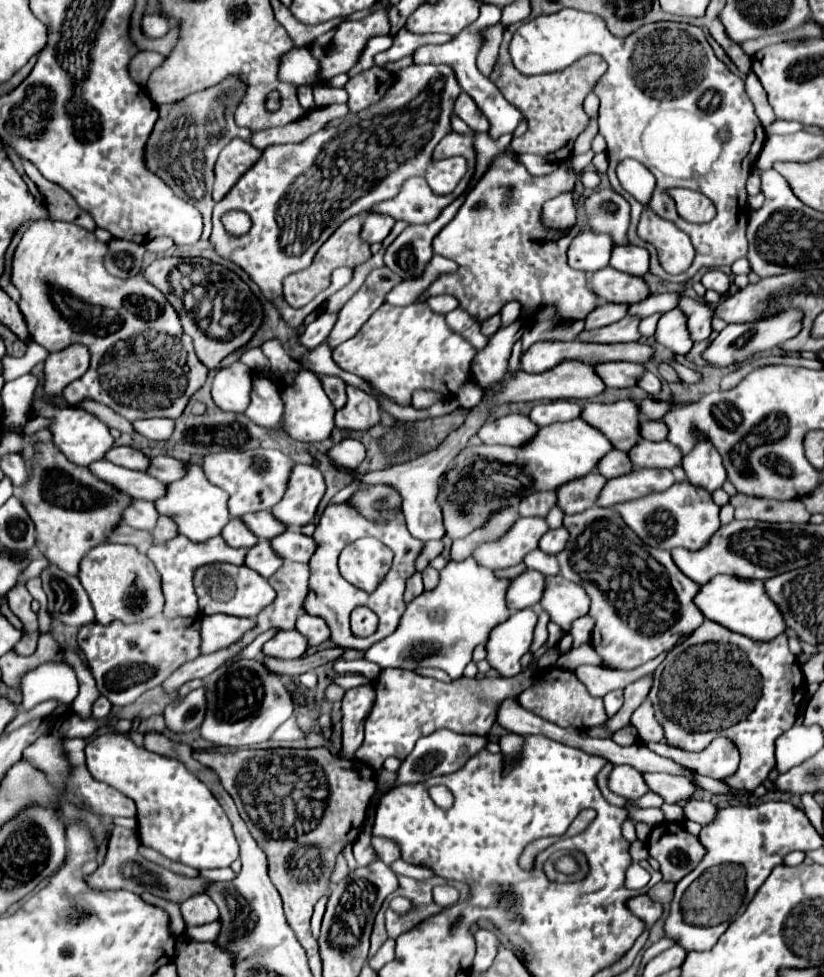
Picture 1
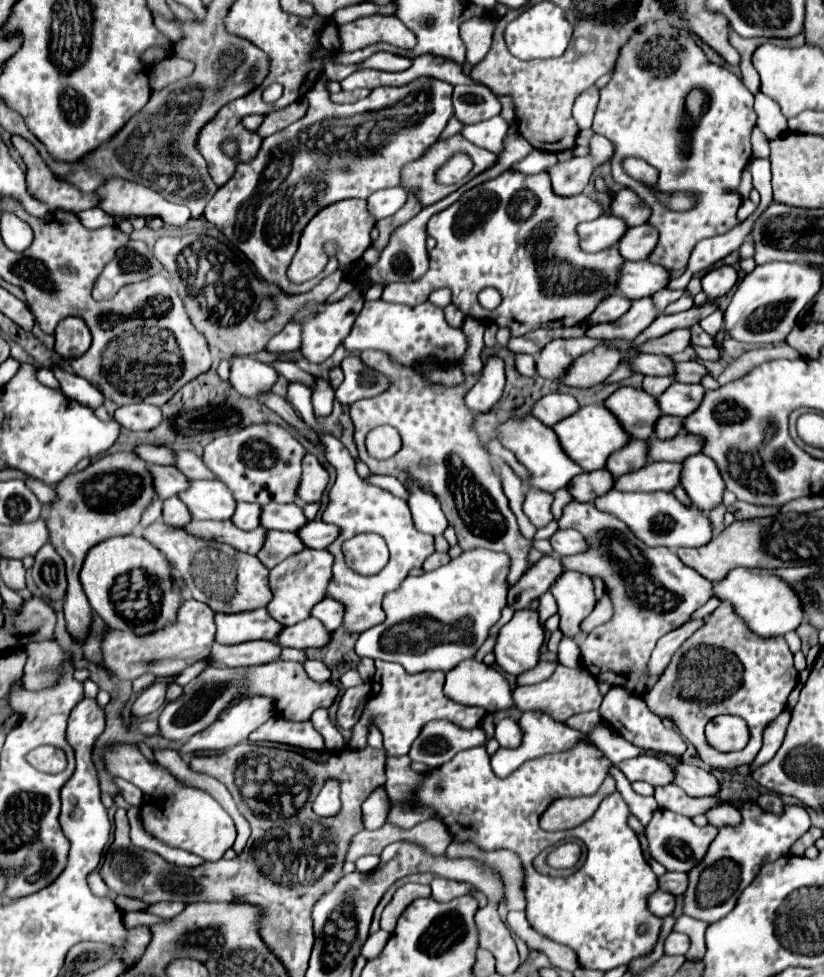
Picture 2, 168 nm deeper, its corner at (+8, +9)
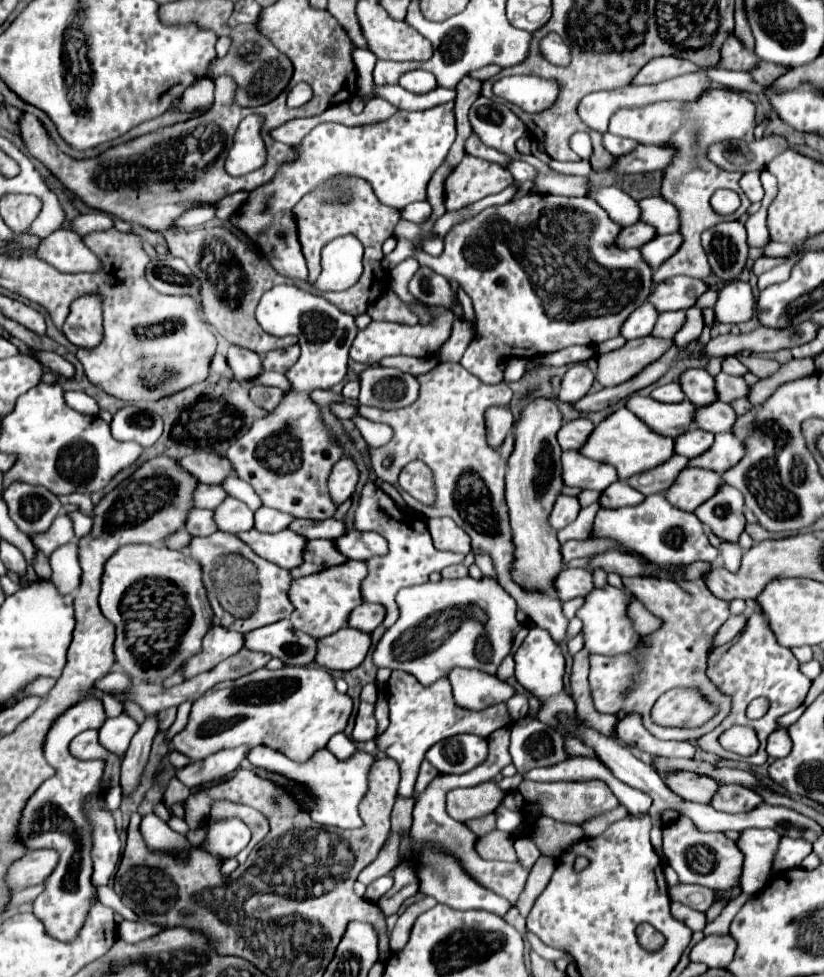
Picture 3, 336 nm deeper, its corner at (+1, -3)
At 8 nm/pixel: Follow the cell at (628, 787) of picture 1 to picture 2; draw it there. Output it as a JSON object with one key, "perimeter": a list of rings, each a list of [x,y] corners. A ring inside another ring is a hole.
{"perimeter":[[[638,756],[638,758],[624,760],[618,764],[618,768],[622,768],[622,772],[628,776],[630,782],[644,780],[652,786],[672,784],[676,776],[676,764],[668,764],[664,760],[650,758],[650,756]]]}

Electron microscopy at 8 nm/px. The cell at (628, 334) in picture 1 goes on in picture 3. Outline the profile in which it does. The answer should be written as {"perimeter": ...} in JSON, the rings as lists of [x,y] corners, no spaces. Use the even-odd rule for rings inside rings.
{"perimeter":[[[677,310],[677,312],[663,312],[657,318],[657,324],[653,326],[653,336],[657,338],[665,338],[671,340],[675,336],[675,332],[681,328],[681,324],[685,322],[685,312]]]}

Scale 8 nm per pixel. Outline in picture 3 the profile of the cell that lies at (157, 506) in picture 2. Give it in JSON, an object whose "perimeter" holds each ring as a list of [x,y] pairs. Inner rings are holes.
{"perimeter":[[[177,530],[177,532],[173,532],[173,536],[165,538],[165,542],[163,542],[163,544],[165,544],[167,548],[175,548],[175,550],[181,550],[181,548],[185,548],[185,546],[189,544],[189,540],[191,540],[189,532]]]}

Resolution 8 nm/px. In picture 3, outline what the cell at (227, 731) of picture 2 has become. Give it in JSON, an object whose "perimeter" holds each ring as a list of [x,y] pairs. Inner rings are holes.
{"perimeter":[[[223,748],[221,752],[215,752],[205,760],[189,762],[181,770],[177,770],[177,778],[189,788],[217,782],[231,774],[233,770],[237,770],[247,752],[249,752],[247,748]]]}

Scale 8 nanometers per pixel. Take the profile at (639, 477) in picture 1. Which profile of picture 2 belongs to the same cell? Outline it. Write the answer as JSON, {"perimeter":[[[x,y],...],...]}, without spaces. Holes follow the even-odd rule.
{"perimeter":[[[652,462],[638,472],[630,472],[626,476],[616,478],[616,490],[622,492],[672,492],[680,486],[682,464],[674,462]]]}

